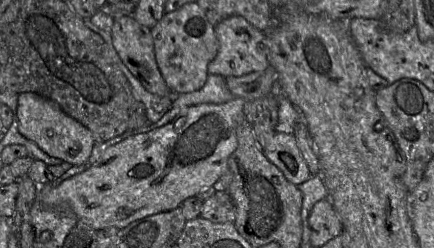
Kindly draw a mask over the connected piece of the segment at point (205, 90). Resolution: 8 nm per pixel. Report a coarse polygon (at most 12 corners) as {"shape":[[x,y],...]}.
{"shape":[[208,74],[199,90],[178,94],[155,123],[126,131],[141,134],[160,128],[182,110],[223,104],[234,95],[225,77]]}

